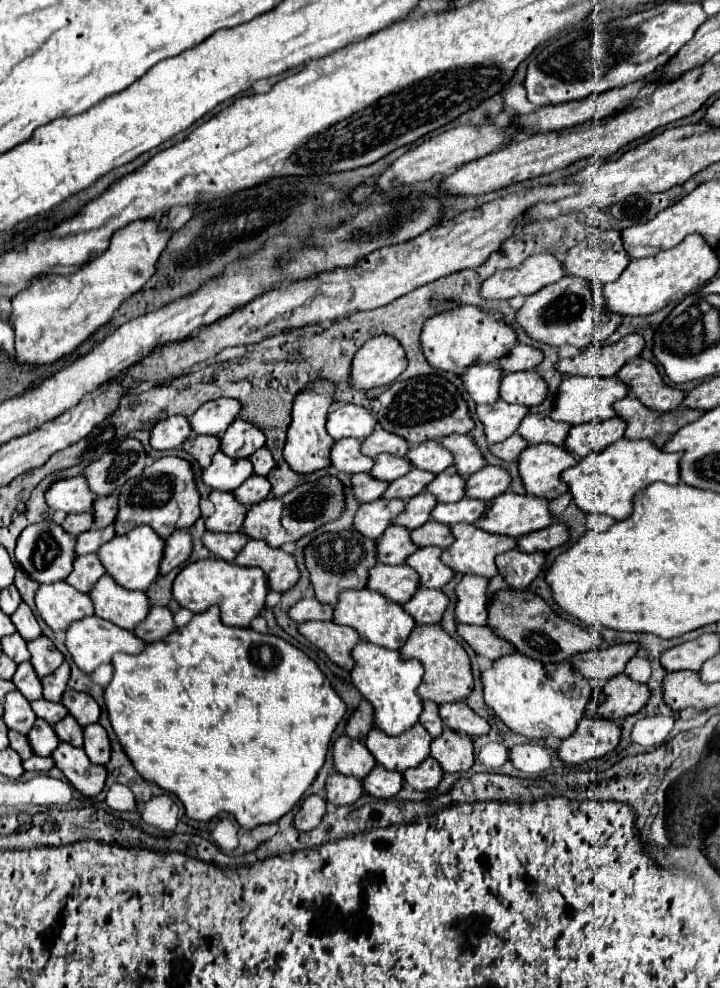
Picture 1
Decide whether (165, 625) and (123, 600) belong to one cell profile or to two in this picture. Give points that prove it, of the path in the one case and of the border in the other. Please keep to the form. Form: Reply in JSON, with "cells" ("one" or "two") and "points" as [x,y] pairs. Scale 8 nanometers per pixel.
{"cells":"two","points":[[133,630],[137,626],[137,623],[143,621],[143,619],[145,619],[145,617],[149,614],[150,608]]}

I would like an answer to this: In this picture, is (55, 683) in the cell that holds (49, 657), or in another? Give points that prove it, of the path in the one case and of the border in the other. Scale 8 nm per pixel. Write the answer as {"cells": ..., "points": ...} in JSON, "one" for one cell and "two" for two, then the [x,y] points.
{"cells":"two","points":[[41,680],[51,675],[51,673],[54,673],[65,662]]}

